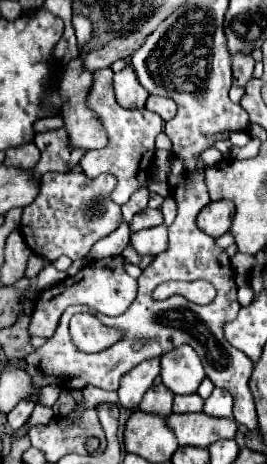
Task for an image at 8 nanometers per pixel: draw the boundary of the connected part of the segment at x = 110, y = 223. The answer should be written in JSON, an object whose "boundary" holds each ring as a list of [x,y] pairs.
{"boundary":[[[69,171],[69,173],[45,173],[41,177],[41,191],[39,191],[37,199],[31,205],[25,207],[23,217],[21,217],[21,225],[19,225],[19,231],[21,231],[27,247],[35,255],[41,255],[41,257],[45,257],[49,261],[55,261],[61,255],[67,255],[73,261],[83,259],[99,239],[111,235],[123,223],[121,207],[111,201],[111,191],[115,187],[109,187],[109,183],[105,183],[105,181],[107,179],[103,175],[99,175],[97,179],[89,179],[79,171],[77,173],[75,171]]]}

